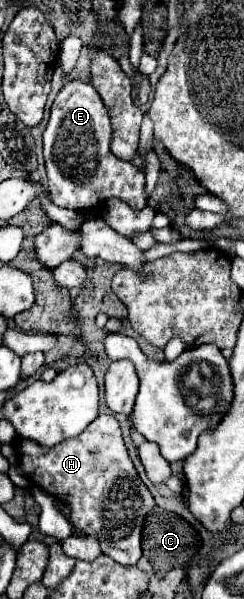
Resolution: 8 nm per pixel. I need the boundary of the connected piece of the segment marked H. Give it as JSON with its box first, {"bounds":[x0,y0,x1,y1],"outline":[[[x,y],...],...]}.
{"bounds":[20,415,154,565],"outline":[[[100,415],[80,435],[54,447],[20,441],[20,467],[34,485],[70,505],[70,523],[84,535],[96,537],[102,553],[122,565],[138,563],[142,555],[142,523],[146,513],[154,509],[154,499],[138,477],[128,457],[120,425],[112,415]]]}

